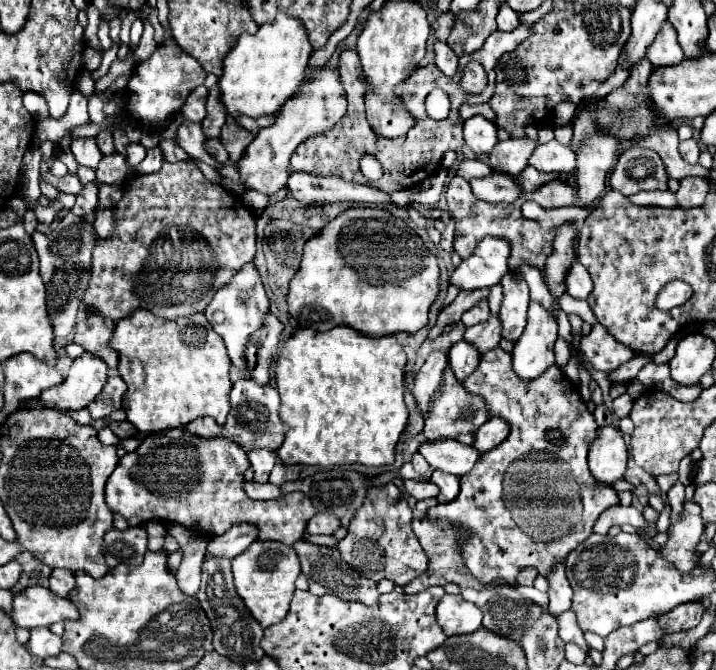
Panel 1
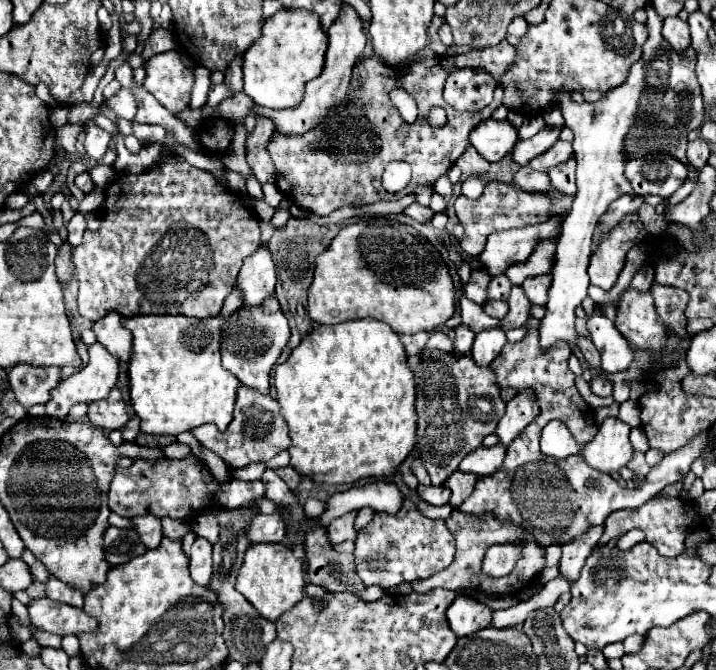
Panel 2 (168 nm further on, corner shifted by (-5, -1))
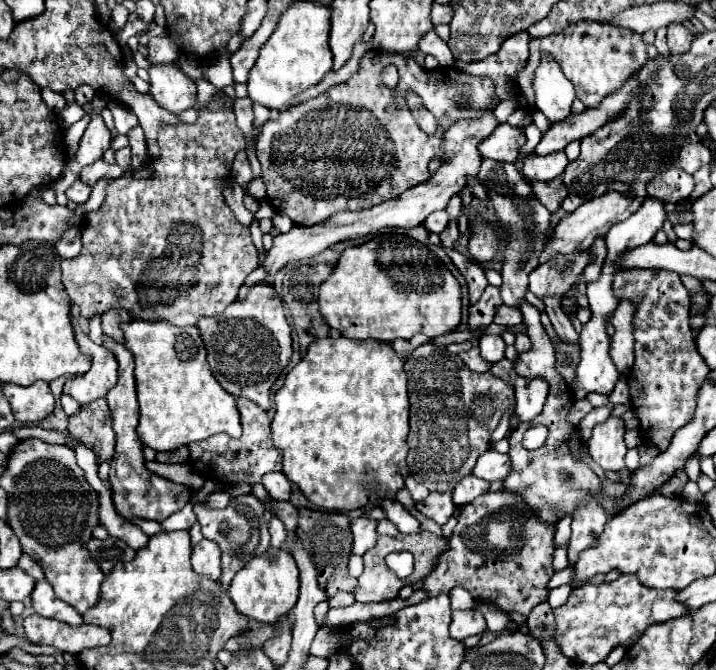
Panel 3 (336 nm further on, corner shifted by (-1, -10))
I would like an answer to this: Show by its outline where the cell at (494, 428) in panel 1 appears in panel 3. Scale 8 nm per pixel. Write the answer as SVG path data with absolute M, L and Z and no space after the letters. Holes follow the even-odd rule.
M517 378L515 382L515 418L517 424L533 420L547 398L547 382L545 380L525 380Z

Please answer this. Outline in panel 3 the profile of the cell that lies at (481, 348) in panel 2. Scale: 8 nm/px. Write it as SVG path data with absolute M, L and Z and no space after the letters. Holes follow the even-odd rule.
M483 334L479 338L479 348L481 348L481 358L489 364L495 364L505 358L505 342L501 336Z

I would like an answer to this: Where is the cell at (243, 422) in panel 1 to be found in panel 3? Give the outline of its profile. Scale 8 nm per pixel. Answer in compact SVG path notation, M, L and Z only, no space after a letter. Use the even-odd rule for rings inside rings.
M237 398L237 408L241 414L241 424L243 424L241 438L211 436L207 440L189 444L189 452L191 452L189 462L207 480L215 480L221 484L239 484L239 482L257 484L261 482L263 474L281 470L283 456L271 440L271 420L267 412L247 398Z

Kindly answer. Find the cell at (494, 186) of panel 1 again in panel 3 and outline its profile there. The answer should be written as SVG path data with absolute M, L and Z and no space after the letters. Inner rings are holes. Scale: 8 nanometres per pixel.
M555 178L555 180L549 180L549 182L531 182L531 184L533 184L535 198L549 212L555 212L559 208L559 204L563 202L563 198L567 196L567 186L563 184L561 178Z

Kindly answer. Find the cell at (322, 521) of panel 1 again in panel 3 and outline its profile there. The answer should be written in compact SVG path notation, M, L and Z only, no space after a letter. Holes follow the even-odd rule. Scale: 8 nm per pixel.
M365 518L351 520L351 534L353 534L353 554L359 556L365 554L377 542L375 520L365 520Z

